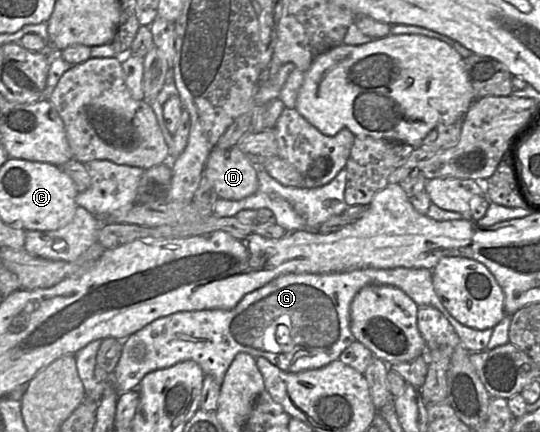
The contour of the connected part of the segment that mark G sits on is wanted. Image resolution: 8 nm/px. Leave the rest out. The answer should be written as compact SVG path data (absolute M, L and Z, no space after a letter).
M405 267L393 269L362 268L324 274L288 273L246 294L238 304L230 310L206 309L179 311L155 319L122 341L120 359L108 379L103 382L97 381L94 376L96 357L101 340L91 341L73 354L76 360L78 375L83 384L85 393L93 394L94 398L100 398L103 397L105 391L111 386L116 389L118 394L126 393L127 391L137 388L138 384L147 373L171 367L185 360L192 360L198 363L205 375L211 375L216 382L221 385L233 359L241 352L248 353L254 358L264 357L279 369L290 373L324 367L330 362L338 360L340 354L351 345L351 343L356 341L350 328L350 305L355 295L363 287L371 284L397 287L407 294L417 306L431 306L438 309L453 327L460 339L460 344L467 350L470 352L477 352L486 349L493 329L472 329L456 321L442 306L442 303L436 295L432 284L430 269Z

